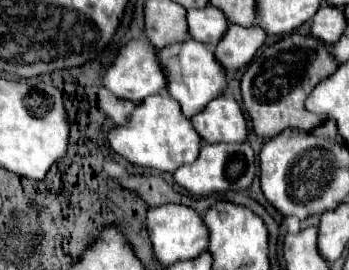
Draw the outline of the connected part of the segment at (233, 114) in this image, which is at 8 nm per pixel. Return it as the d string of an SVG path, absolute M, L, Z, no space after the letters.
M219 96L211 100L203 112L191 118L195 130L205 142L245 142L247 118L241 104L233 96Z

